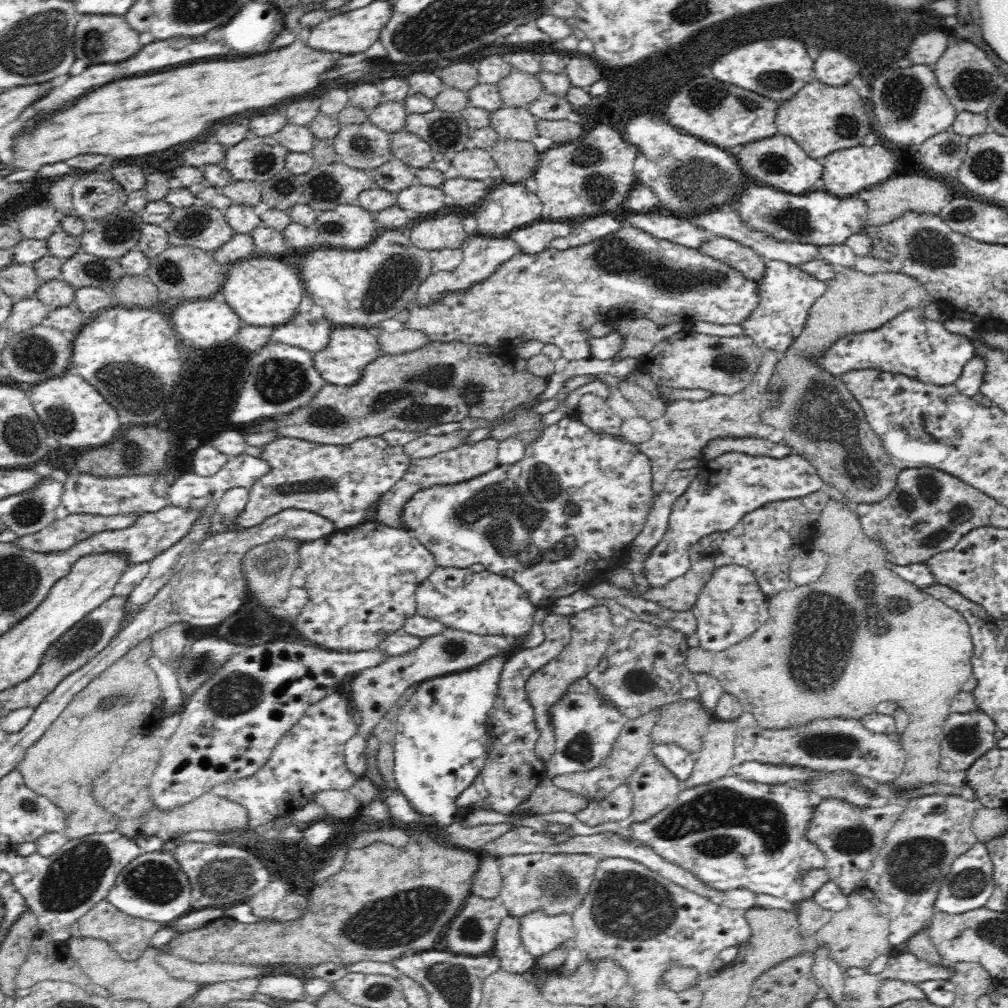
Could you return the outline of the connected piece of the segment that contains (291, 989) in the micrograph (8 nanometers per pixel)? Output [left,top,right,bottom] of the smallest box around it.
[257,974,306,1002]

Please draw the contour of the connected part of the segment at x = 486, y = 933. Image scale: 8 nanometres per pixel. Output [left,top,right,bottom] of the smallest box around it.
[441,895,507,956]

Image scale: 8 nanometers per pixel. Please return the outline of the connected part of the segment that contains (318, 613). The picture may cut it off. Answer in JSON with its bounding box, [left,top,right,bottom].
[294,521,437,650]

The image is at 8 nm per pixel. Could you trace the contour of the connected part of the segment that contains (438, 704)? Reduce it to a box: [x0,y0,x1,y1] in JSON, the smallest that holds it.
[392,653,513,826]

